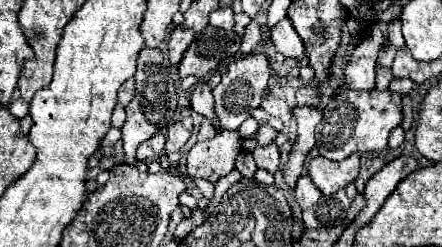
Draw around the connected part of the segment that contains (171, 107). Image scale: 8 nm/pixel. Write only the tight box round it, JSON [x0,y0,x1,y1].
[122,47,178,165]

